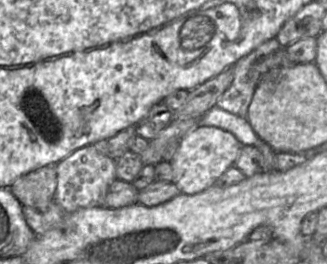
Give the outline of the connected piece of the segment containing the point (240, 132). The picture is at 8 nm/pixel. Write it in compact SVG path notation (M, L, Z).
M217 106L212 107L199 121L198 126L214 126L232 133L242 146L259 147L265 143L254 132L247 118L229 113Z

